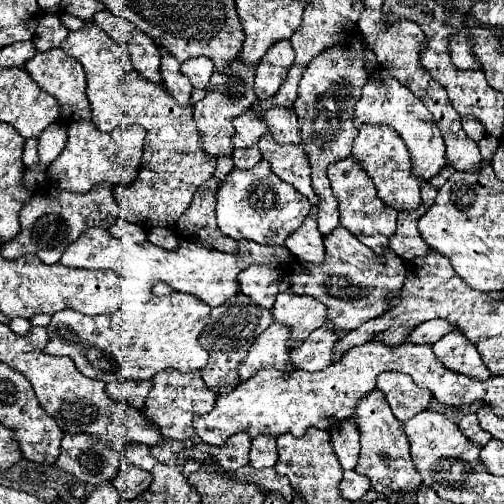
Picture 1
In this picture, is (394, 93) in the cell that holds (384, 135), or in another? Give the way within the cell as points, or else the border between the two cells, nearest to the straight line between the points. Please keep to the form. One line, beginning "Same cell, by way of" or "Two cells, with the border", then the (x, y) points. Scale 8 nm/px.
Two cells, with the border (358, 129), (364, 124), (386, 125), (394, 128), (408, 147), (413, 175), (417, 176), (423, 183)

